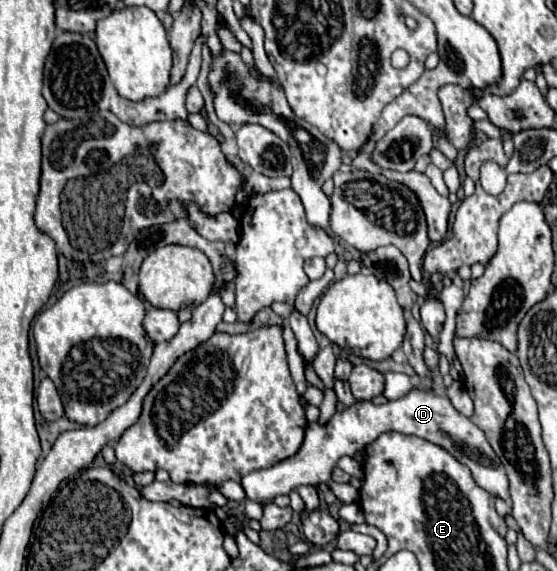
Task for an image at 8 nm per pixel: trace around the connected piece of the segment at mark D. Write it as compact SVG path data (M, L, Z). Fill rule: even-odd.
M413 388L407 396L381 404L381 406L359 400L343 408L343 412L335 412L335 416L327 424L319 424L319 422L309 424L305 430L303 446L299 448L295 456L281 460L279 464L271 468L247 474L241 480L241 486L251 500L257 500L263 504L265 500L273 500L279 494L289 494L301 484L311 484L311 486L327 484L331 480L331 470L335 468L341 456L355 456L367 444L371 444L379 434L391 432L391 430L401 432L401 434L413 434L413 436L419 436L433 444L443 446L459 462L471 468L473 480L483 490L493 492L493 496L499 496L503 500L509 500L509 484L507 484L505 468L501 460L495 456L495 452L491 450L483 430L477 428L467 416L459 414L449 402L449 398L437 396L435 392L421 390L421 388Z

